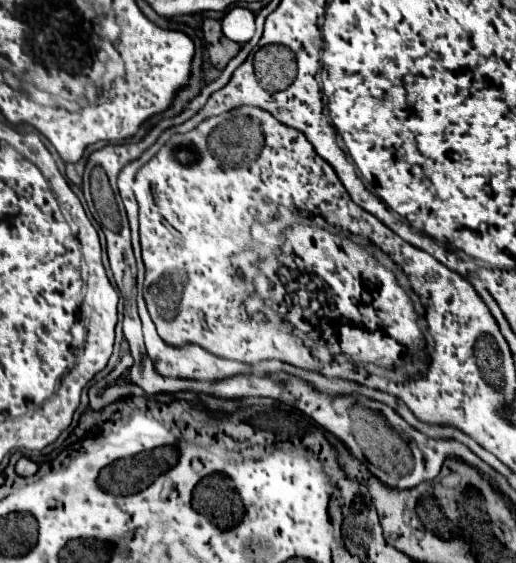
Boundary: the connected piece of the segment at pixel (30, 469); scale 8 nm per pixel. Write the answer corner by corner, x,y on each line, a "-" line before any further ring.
20,458
16,464
16,474
22,477
34,476
38,472
38,464
32,462
30,458

